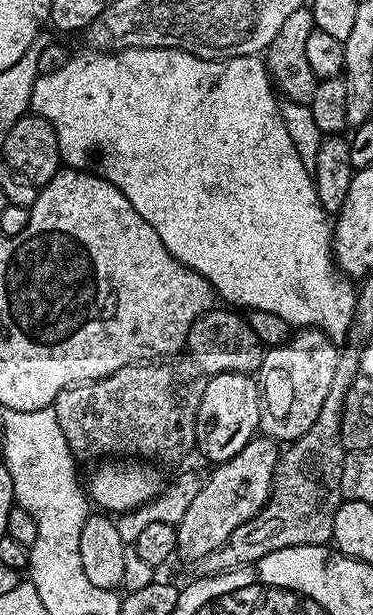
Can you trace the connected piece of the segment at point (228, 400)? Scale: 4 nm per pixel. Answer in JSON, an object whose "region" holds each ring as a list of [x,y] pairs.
{"region":[[[235,372],[208,377],[197,415],[195,448],[201,449],[205,459],[212,461],[211,463],[230,460],[257,436],[262,412],[262,393],[257,382],[255,385],[251,379],[248,373]]]}

